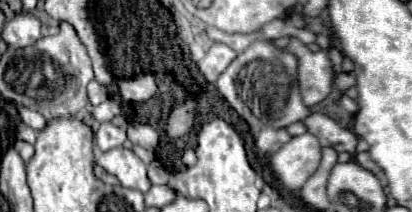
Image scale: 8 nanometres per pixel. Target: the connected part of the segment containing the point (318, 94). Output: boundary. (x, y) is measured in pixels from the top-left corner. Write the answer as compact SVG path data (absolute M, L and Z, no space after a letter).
M297 38L291 40L287 50L291 50L299 60L299 88L301 88L303 102L309 108L323 102L329 96L335 78L335 70L327 50L311 52Z

